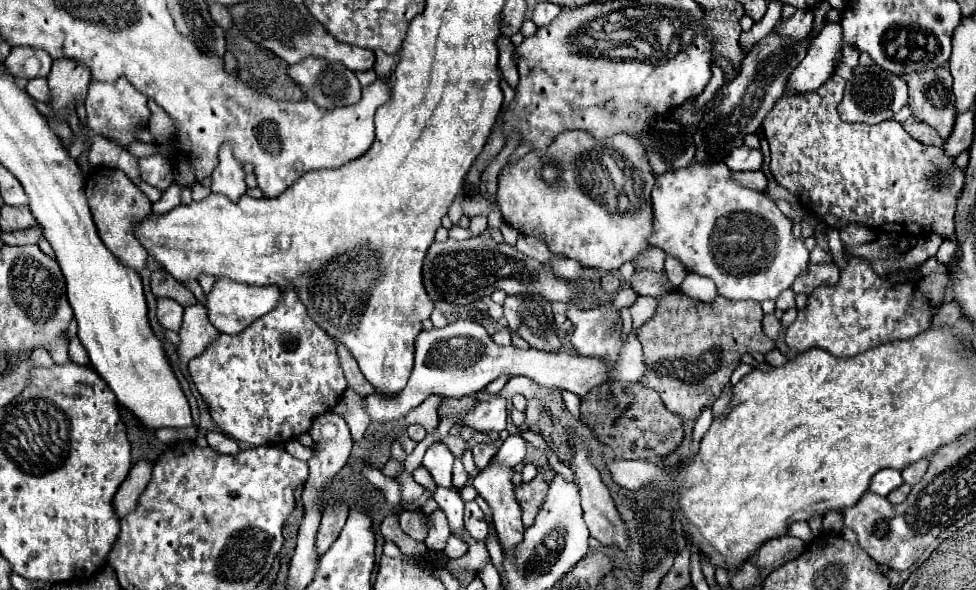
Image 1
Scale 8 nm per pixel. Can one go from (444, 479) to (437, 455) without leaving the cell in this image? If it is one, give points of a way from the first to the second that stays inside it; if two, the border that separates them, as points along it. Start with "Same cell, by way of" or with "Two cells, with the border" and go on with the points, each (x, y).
Same cell, by way of (444, 467)

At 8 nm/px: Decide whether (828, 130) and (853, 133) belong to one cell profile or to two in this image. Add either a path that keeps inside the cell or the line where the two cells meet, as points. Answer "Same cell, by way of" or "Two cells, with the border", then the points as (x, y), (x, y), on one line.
Same cell, by way of (840, 134)

